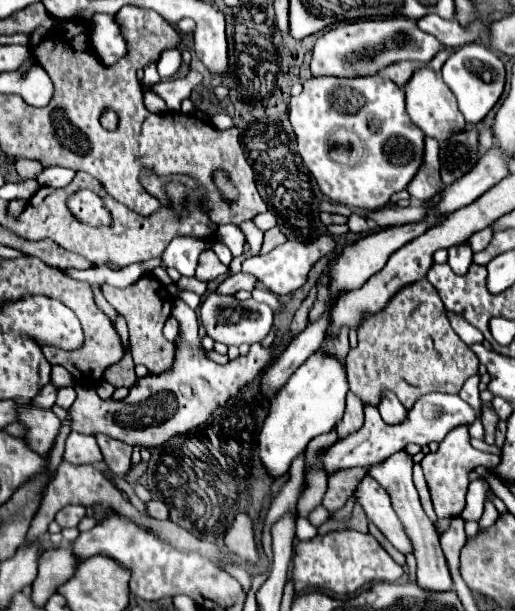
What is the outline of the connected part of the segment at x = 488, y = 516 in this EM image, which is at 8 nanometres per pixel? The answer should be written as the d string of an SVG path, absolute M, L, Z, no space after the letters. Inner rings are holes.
M488 496L488 500L486 500L486 514L484 514L484 522L482 522L482 532L484 532L484 530L488 532L488 528L496 522L496 518L498 518L498 510L494 508L492 498Z

